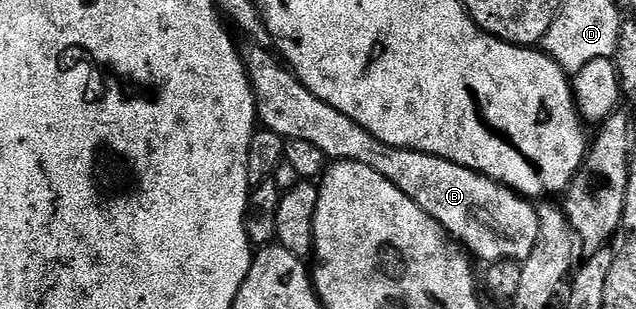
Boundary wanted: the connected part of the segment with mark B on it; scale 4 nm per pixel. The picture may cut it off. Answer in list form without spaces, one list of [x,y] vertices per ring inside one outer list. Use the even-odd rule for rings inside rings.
[[[257,44],[250,48],[242,58],[255,96],[255,116],[262,128],[288,141],[305,139],[305,143],[313,143],[328,159],[356,161],[371,167],[439,222],[448,237],[469,251],[472,258],[480,257],[484,263],[499,260],[521,263],[531,254],[539,234],[539,210],[528,198],[449,159],[381,143],[361,123],[353,123],[349,115],[317,99],[270,48]]]

